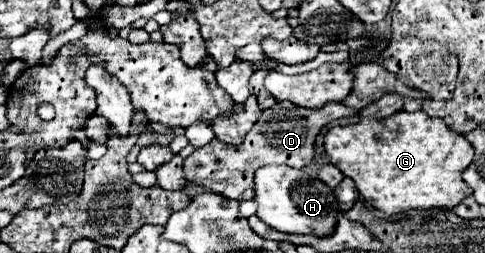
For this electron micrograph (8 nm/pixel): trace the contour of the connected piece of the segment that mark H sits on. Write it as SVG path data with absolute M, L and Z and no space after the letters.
M266 165L254 173L254 201L258 203L256 217L284 233L330 235L340 211L336 195L328 185L288 165Z

